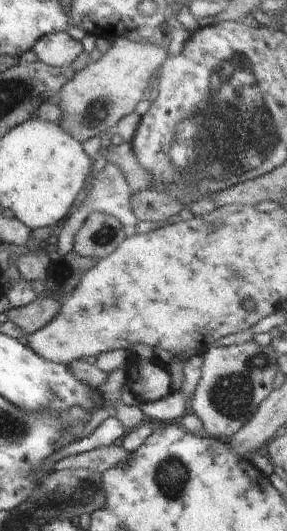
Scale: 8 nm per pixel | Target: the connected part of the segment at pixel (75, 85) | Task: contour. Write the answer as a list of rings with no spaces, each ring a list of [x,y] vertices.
[[[126,36],[115,39],[111,48],[102,54],[101,59],[89,62],[83,70],[77,71],[75,76],[62,86],[59,94],[62,120],[59,125],[81,143],[88,139],[93,140],[108,131],[114,131],[117,122],[133,112],[139,101],[146,97],[149,89],[149,78],[153,76],[155,70],[159,70],[168,58],[168,49],[157,45],[157,43],[151,43],[148,40],[133,41]]]

